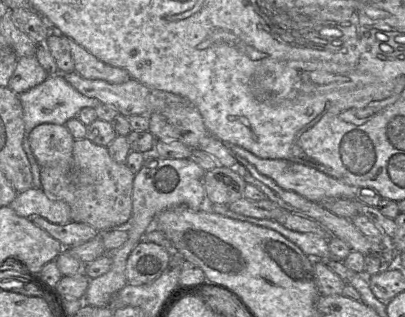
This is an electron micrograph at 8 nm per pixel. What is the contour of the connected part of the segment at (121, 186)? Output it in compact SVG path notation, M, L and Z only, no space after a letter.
M83 138L73 144L72 161L69 167L41 167L41 189L51 200L66 202L71 209L71 220L85 223L98 232L124 226L132 215L132 191L135 174L127 165L115 162L109 155L106 146L99 146Z

